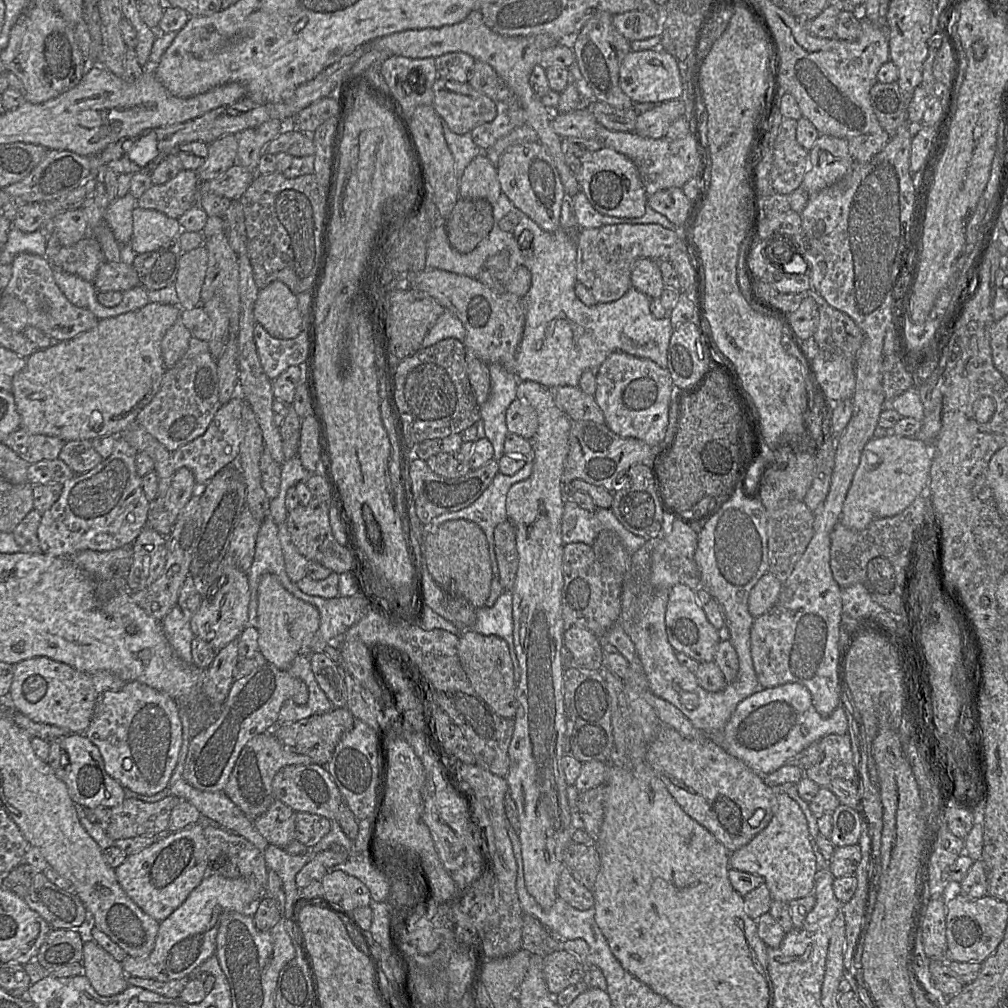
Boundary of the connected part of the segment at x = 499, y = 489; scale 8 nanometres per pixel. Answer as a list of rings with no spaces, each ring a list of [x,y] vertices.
[[[528,457],[526,464],[514,475],[504,475],[499,471],[476,501],[459,511],[447,512],[433,518],[429,524],[425,525],[425,534],[428,528],[438,528],[446,521],[466,519],[477,523],[485,533],[488,544],[494,545],[495,527],[508,519],[506,497],[509,488],[514,483],[529,478],[532,468],[532,460]]]

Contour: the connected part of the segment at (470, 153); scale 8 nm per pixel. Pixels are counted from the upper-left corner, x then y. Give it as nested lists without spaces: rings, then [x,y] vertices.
[[[443,120],[442,127],[446,143],[454,159],[455,175],[459,183],[468,164],[484,151],[473,142],[471,132],[463,135],[455,134]]]

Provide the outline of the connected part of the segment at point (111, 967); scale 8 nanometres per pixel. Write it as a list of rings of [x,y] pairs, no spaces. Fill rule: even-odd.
[[[85,937],[81,964],[85,976],[101,996],[119,994],[129,986],[121,962],[115,960],[93,939]]]

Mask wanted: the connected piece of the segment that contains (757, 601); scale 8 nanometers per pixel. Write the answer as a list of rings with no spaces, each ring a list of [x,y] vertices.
[[[769,571],[758,580],[748,598],[748,610],[754,619],[767,612],[776,603],[781,586],[782,582]]]

